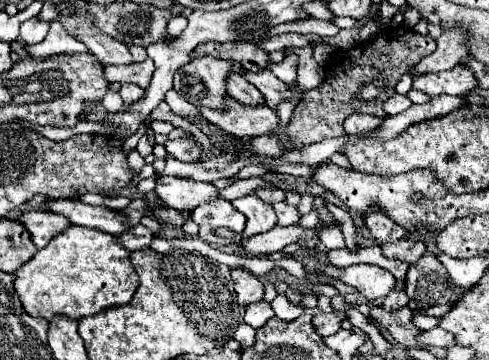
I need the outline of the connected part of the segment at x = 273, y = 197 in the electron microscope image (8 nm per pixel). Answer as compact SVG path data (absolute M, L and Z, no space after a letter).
M258 189L258 193L256 193L264 203L270 203L270 205L274 205L274 203L278 203L278 201L284 201L284 191L280 191L280 189Z

